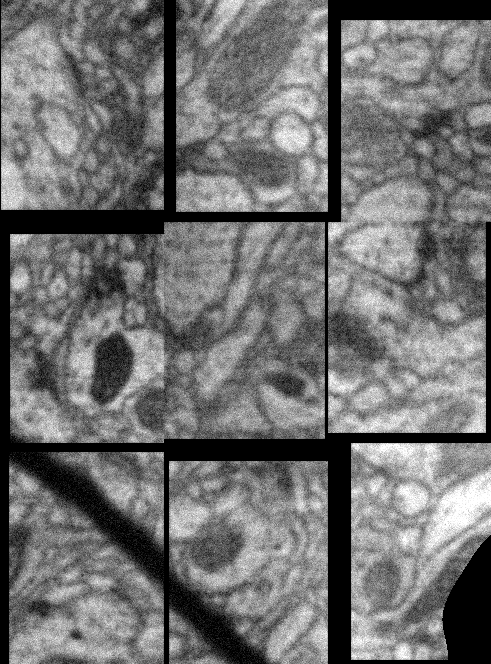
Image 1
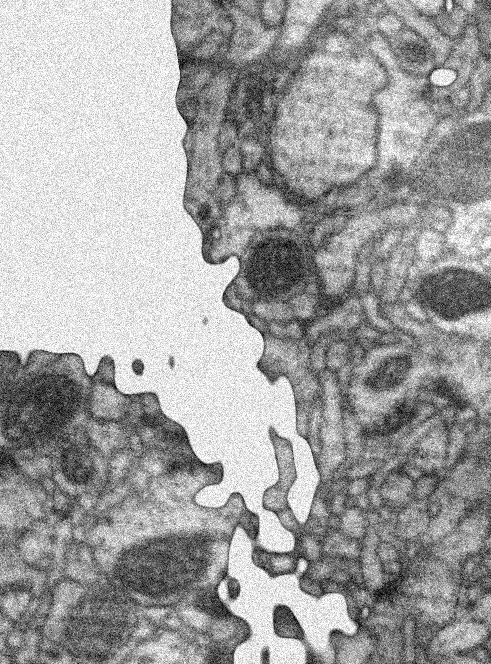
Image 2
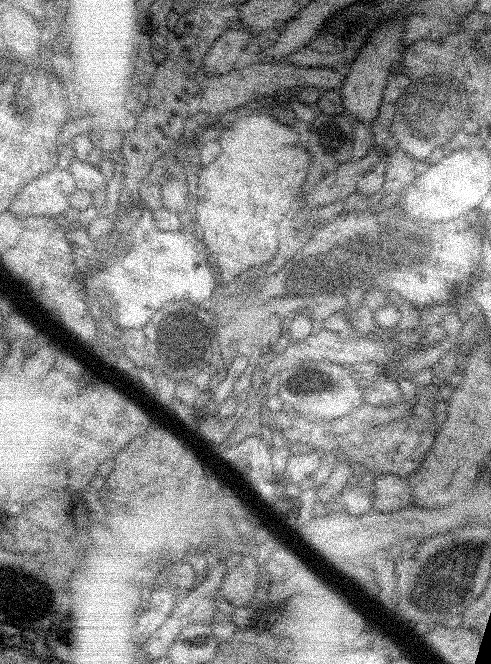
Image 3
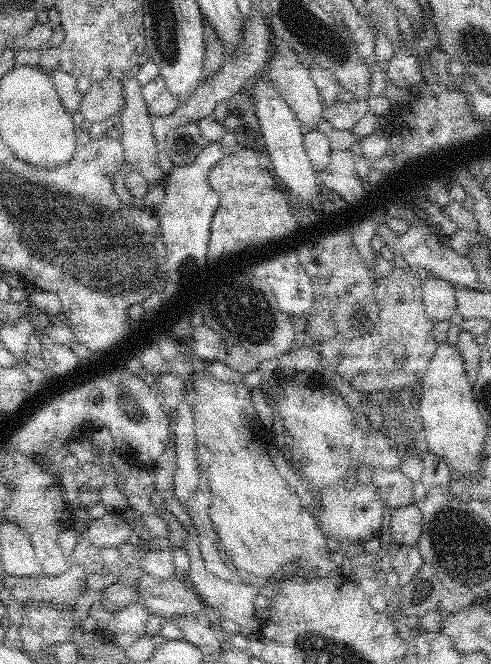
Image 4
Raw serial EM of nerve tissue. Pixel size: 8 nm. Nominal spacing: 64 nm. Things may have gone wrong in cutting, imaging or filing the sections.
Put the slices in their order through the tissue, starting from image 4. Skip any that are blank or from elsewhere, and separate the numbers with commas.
4, 2, 3, 1

